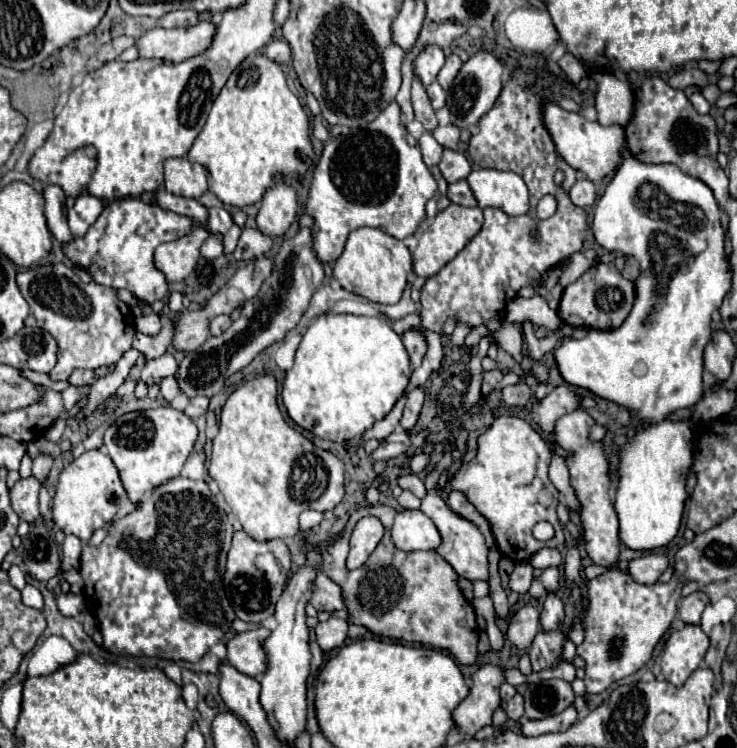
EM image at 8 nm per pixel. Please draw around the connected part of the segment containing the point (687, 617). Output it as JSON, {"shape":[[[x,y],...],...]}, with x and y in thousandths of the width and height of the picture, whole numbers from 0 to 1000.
{"shape":[[[939,791],[936,797],[925,799],[923,805],[923,816],[920,816],[920,824],[925,832],[931,834],[950,834],[950,824],[961,807],[961,797],[955,791]]]}

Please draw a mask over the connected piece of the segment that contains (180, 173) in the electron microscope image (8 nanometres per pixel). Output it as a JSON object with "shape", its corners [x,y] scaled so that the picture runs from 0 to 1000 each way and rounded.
{"shape":[[[228,211],[223,217],[223,235],[225,235],[225,254],[269,267],[282,253],[278,225],[269,218],[261,218],[255,211]]]}

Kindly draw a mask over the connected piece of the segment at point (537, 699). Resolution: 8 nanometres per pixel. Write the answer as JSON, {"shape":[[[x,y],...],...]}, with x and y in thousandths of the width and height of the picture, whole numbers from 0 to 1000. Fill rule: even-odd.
{"shape":[[[733,909],[719,912],[711,925],[714,939],[714,960],[741,960],[760,955],[771,944],[779,941],[782,928],[776,925],[776,917],[768,909]]]}

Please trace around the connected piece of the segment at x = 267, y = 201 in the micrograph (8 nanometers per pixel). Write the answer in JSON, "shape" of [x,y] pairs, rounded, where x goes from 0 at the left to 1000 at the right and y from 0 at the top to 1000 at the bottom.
{"shape":[[[380,241],[369,251],[364,251],[353,270],[353,281],[347,289],[350,307],[366,318],[385,316],[393,299],[402,294],[402,283],[402,257],[396,249]]]}

